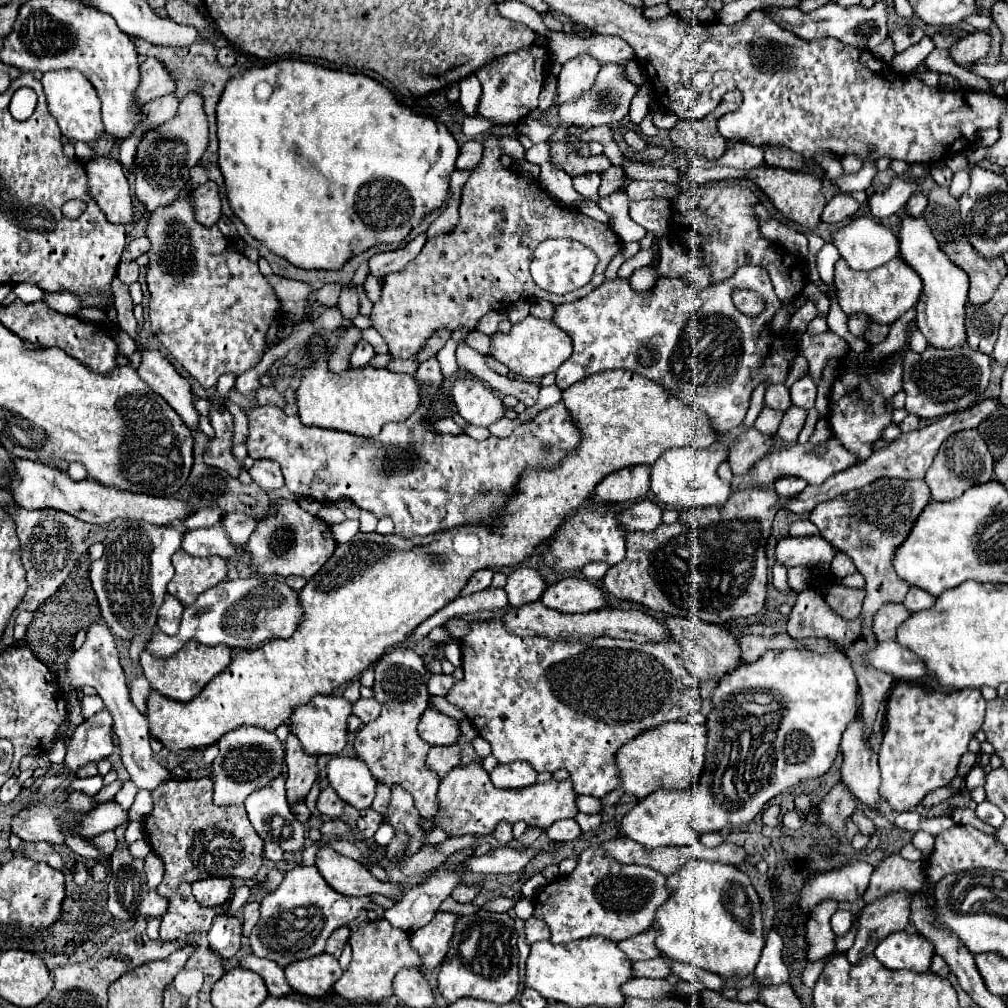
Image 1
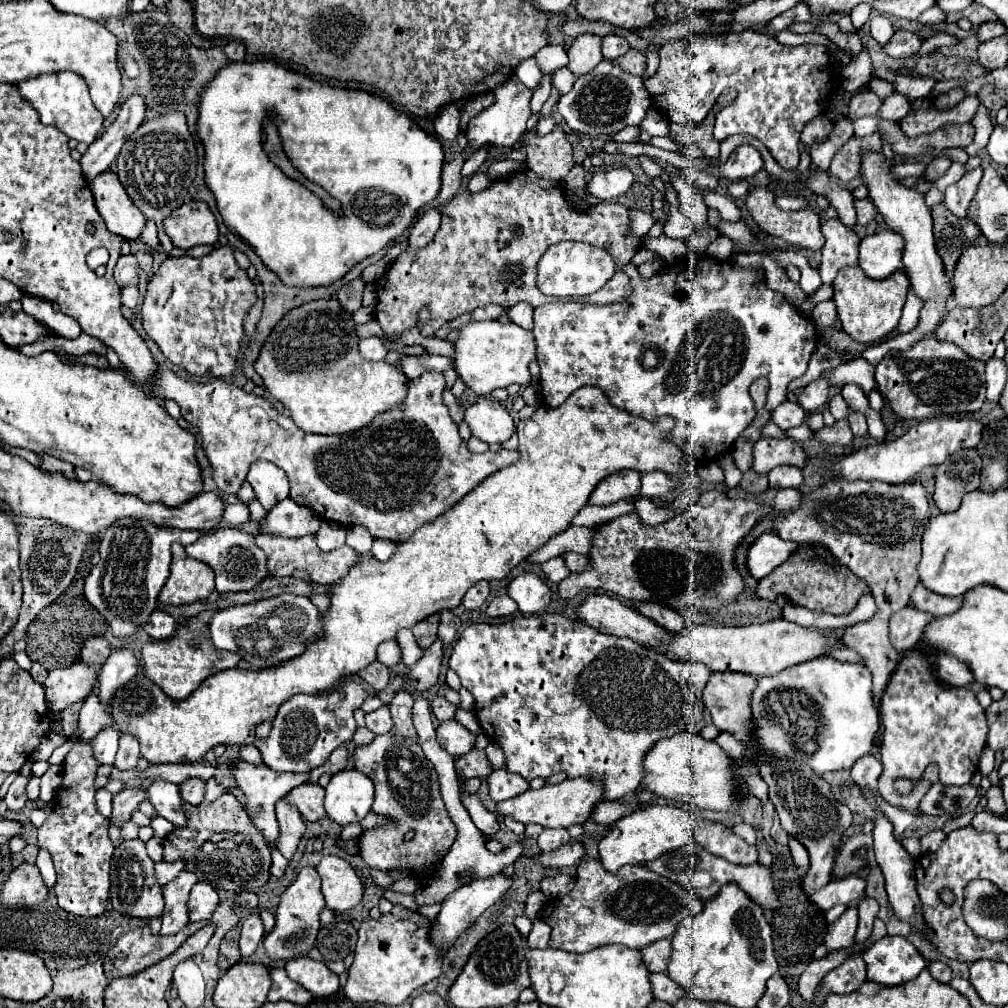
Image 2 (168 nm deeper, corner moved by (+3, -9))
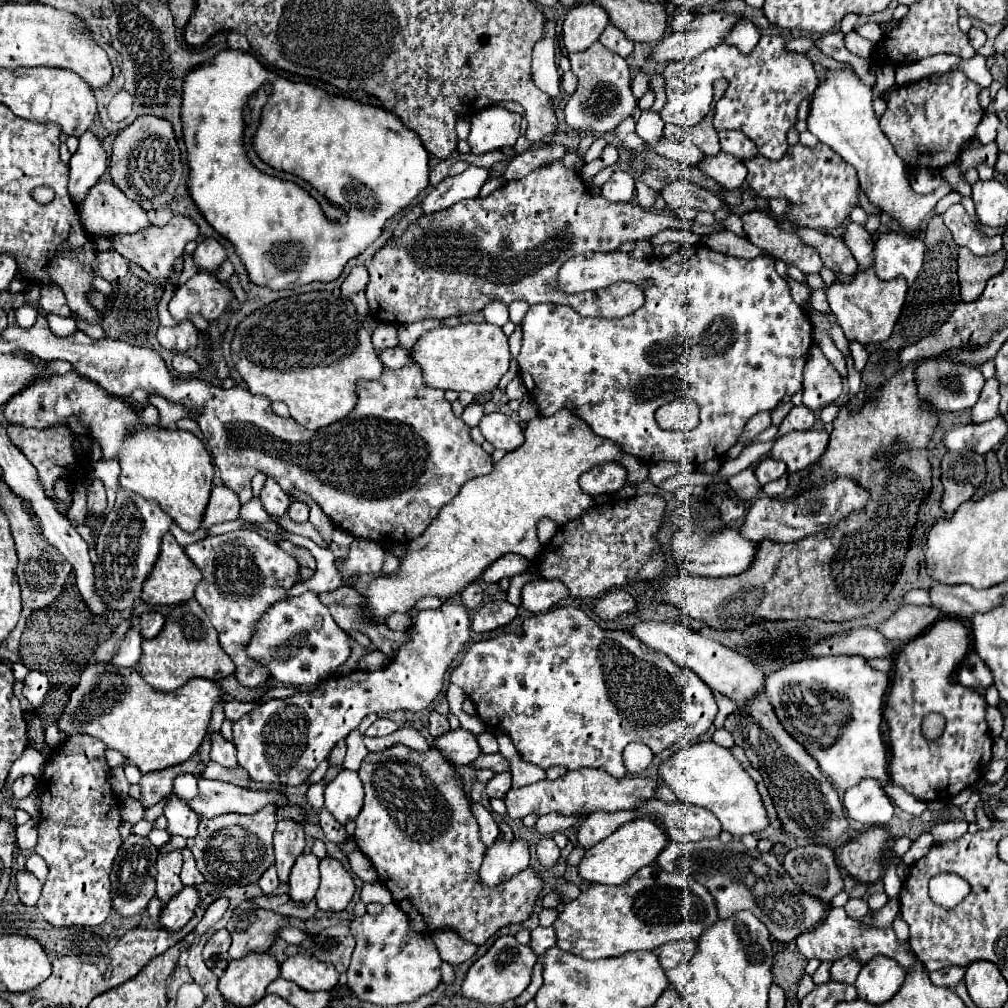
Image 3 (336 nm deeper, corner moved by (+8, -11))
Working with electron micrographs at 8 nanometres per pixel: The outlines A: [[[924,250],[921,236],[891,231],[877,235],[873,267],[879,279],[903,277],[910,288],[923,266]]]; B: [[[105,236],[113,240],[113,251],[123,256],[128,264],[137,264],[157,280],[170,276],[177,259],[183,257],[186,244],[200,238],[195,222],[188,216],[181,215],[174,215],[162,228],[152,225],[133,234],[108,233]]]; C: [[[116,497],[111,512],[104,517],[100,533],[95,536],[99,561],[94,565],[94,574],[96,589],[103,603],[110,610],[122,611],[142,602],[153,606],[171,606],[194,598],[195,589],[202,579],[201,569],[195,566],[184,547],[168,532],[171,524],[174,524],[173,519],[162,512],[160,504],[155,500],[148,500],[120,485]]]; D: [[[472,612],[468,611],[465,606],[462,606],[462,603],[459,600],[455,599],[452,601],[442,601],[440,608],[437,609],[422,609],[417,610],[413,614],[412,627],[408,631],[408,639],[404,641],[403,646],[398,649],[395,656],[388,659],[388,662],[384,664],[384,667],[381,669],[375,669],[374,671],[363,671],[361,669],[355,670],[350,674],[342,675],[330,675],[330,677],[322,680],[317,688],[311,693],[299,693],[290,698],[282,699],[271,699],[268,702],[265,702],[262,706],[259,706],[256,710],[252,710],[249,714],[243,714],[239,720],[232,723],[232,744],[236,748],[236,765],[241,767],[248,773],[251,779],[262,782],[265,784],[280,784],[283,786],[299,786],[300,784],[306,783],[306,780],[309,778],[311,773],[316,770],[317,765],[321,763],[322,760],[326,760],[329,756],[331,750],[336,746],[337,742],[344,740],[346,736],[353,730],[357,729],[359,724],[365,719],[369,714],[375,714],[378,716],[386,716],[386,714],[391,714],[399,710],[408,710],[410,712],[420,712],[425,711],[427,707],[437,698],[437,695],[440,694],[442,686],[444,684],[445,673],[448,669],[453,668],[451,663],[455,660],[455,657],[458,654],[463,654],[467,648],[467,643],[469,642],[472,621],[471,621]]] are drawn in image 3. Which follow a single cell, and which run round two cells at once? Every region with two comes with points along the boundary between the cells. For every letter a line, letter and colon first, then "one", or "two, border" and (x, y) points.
A: one
B: one
C: two, border (167, 530), (160, 540), (160, 548), (153, 567), (142, 581), (139, 592), (142, 601)
D: one

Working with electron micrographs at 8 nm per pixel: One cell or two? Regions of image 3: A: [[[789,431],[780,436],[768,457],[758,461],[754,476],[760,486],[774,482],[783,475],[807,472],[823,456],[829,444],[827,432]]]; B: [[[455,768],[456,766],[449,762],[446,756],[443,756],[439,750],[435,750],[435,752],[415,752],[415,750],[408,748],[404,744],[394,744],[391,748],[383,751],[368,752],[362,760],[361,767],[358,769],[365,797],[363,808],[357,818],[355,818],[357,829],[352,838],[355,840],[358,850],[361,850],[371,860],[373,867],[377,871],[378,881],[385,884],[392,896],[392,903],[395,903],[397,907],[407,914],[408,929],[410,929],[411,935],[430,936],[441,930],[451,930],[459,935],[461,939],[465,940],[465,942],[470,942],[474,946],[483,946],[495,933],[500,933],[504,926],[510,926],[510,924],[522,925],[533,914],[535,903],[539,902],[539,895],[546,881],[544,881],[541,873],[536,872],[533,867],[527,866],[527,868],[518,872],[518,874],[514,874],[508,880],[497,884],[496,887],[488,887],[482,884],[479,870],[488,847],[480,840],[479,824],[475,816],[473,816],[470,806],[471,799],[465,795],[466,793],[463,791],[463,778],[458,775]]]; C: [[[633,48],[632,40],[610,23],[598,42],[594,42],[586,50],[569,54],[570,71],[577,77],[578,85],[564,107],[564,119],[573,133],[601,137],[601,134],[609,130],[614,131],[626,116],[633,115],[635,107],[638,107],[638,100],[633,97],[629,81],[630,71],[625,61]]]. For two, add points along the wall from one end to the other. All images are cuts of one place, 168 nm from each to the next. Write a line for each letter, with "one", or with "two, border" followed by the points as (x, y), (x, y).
A: two, border (769, 457), (779, 459), (785, 465), (786, 474)
B: one
C: two, border (598, 42), (600, 41), (611, 51), (618, 53), (624, 58)

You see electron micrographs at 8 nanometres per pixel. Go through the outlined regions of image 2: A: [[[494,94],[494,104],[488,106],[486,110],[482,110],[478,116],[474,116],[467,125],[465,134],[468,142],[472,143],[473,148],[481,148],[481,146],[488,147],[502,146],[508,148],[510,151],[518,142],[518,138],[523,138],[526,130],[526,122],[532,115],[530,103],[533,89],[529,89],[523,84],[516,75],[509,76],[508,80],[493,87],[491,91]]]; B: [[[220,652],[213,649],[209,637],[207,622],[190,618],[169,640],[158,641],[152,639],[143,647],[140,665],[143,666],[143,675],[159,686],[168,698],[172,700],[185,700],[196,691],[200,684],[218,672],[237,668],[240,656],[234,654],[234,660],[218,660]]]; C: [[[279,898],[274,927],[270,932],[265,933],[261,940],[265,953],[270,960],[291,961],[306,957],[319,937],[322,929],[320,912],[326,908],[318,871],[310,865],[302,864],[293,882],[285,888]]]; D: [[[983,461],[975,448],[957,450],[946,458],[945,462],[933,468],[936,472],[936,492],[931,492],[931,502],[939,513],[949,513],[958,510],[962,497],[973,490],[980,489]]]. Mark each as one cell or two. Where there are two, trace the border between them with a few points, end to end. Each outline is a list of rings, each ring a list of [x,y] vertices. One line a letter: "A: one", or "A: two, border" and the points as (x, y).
A: one
B: one
C: one
D: one

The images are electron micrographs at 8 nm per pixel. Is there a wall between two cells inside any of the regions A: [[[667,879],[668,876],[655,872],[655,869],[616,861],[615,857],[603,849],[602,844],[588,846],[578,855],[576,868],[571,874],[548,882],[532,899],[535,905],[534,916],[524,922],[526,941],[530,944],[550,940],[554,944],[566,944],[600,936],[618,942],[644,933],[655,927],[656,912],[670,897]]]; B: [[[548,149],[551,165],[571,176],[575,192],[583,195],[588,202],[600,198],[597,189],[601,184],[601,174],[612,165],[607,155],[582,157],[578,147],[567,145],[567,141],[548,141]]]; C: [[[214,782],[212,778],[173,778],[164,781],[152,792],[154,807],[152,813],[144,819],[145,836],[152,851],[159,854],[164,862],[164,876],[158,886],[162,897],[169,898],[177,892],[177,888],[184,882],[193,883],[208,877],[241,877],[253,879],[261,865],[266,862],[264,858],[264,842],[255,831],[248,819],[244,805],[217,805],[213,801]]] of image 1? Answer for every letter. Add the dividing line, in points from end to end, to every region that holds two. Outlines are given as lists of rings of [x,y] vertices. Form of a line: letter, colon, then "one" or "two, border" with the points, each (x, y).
A: two, border (534, 916), (540, 918), (546, 924), (550, 931), (550, 939)
B: two, border (601, 173), (598, 171), (586, 171), (571, 177)
C: one

